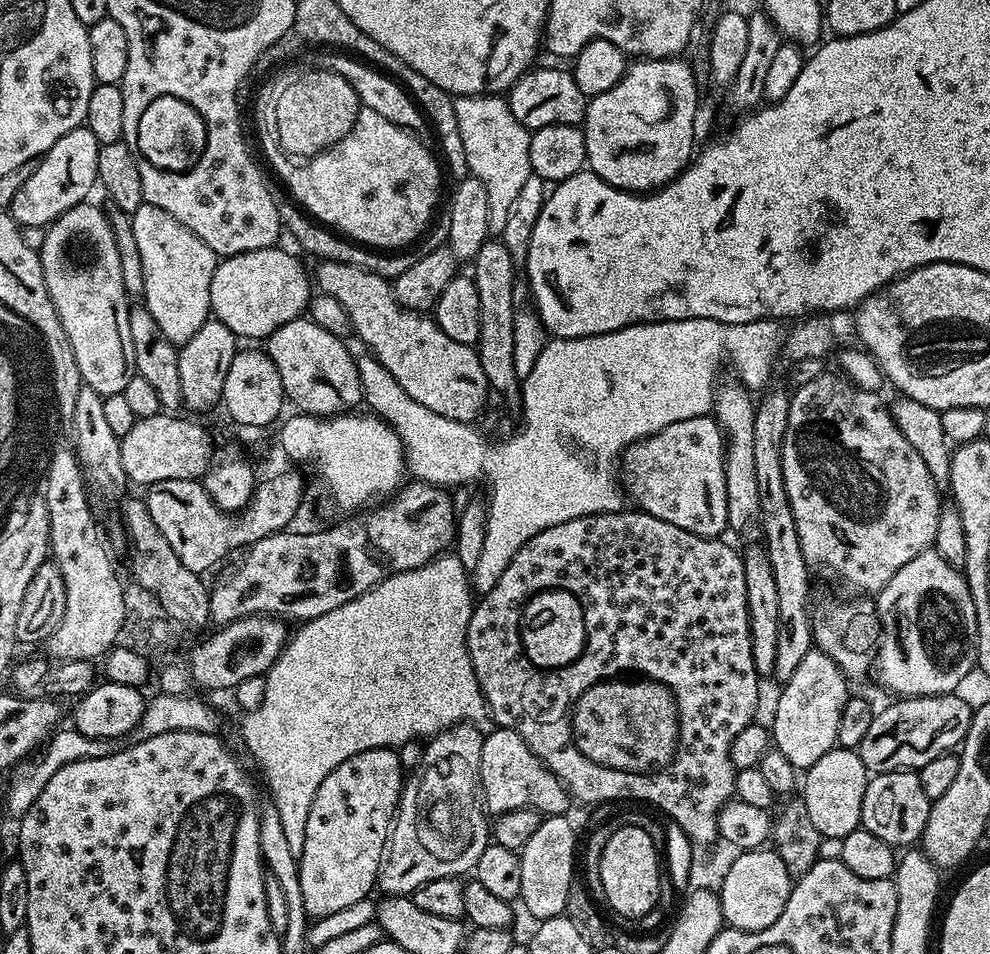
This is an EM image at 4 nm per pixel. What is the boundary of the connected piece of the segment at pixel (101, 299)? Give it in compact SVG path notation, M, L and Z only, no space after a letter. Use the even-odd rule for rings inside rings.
M85 202L62 215L45 231L43 246L39 250L42 274L46 278L46 290L62 318L62 326L74 346L74 358L78 358L80 379L99 396L118 394L126 390L126 382L134 378L134 345L130 343L130 299L123 286L122 265L119 261L116 240L105 211Z

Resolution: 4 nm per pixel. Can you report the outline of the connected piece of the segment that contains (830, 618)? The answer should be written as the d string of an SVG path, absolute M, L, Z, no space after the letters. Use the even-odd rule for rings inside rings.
M868 598L856 599L860 600L844 600L841 604L830 605L812 622L812 639L815 647L834 658L844 677L852 682L873 671L878 645L882 640L880 618L876 614L875 603Z

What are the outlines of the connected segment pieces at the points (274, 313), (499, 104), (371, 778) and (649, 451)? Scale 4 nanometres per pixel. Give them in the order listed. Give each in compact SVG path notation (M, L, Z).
M281 246L250 250L246 254L223 257L210 278L211 315L230 326L237 338L264 342L286 322L301 319L309 311L314 284L304 277L304 264Z
M488 93L486 95L457 96L454 98L454 102L459 136L462 138L463 149L466 152L469 173L476 176L486 189L486 204L489 207L487 219L489 235L503 235L510 210L518 196L518 190L522 190L523 183L532 175L530 166L531 131L518 122L508 108L507 99L501 95Z
M395 748L362 750L362 754L346 758L346 762L326 774L322 786L318 786L314 794L310 814L306 818L306 846L302 846L302 854L298 857L302 902L309 917L336 916L339 912L362 903L367 898L368 891L376 888L376 876L386 855L386 845L396 810L400 806L400 794L405 779Z
M712 414L699 416L698 418L686 418L686 422L674 422L670 426L666 426L666 430L662 430L653 436L647 436L644 440L639 440L636 444L630 445L622 453L622 461L624 460L622 488L626 493L627 499L631 503L633 500L636 503L633 505L639 511L650 514L654 518L662 518L662 522L670 522L674 526L682 526L682 530L690 530L699 536L723 537L729 531L728 511L726 510L726 486L724 485L724 445L724 437L720 431L720 424L717 422L715 415Z

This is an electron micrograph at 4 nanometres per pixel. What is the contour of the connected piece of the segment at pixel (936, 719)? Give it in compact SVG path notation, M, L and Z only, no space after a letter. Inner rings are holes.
M960 694L909 696L891 702L873 715L870 730L858 749L869 773L919 770L926 762L934 762L934 758L947 756L963 745L974 708Z

